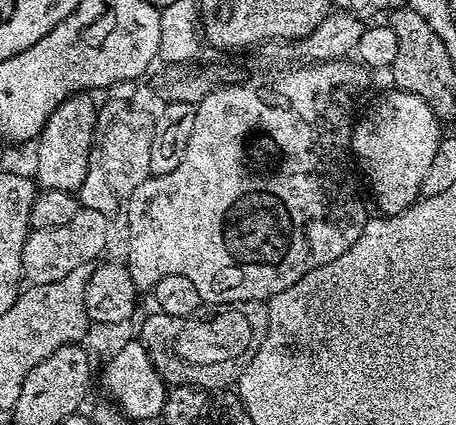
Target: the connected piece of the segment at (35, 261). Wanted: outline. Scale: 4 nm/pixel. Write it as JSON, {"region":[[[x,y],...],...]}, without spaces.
{"region":[[[81,207],[77,215],[73,215],[73,219],[69,219],[69,223],[64,223],[62,227],[28,232],[25,247],[21,251],[24,278],[32,285],[57,283],[57,279],[65,279],[65,275],[69,275],[69,271],[77,271],[77,267],[94,266],[107,245],[107,225],[108,217]]]}

